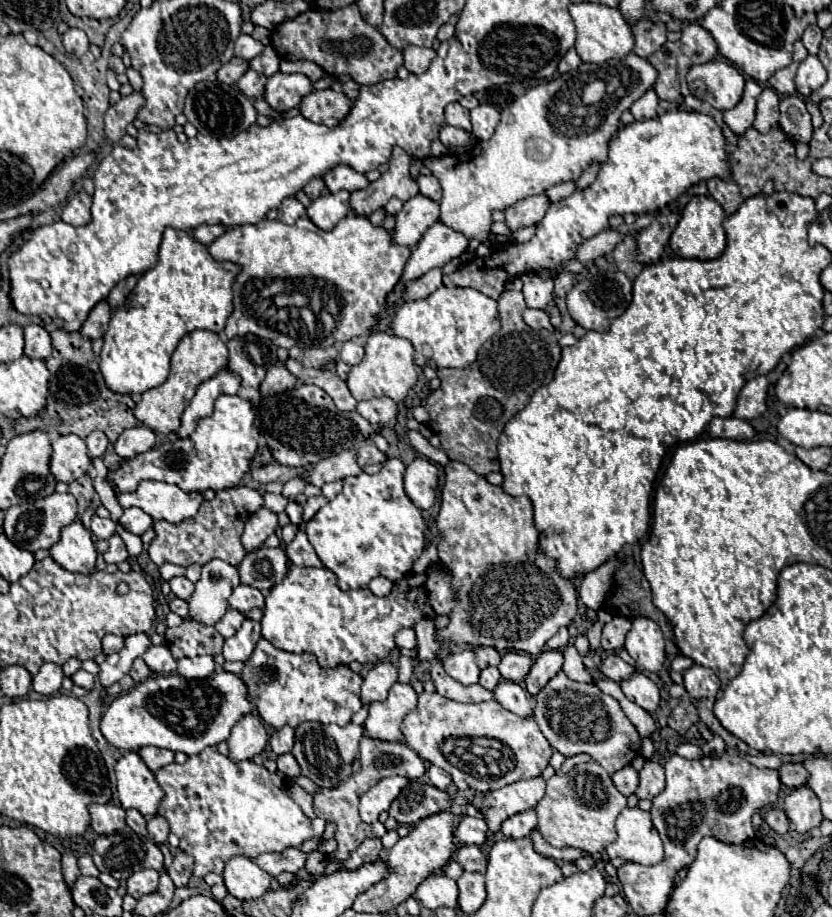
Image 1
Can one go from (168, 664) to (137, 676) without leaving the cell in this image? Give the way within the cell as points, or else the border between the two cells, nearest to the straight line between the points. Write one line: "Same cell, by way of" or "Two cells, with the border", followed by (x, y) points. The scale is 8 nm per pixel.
Two cells, with the border (142, 657), (144, 659), (144, 662), (146, 662), (146, 664), (150, 667), (150, 670), (152, 670), (152, 672), (154, 673), (154, 676)

